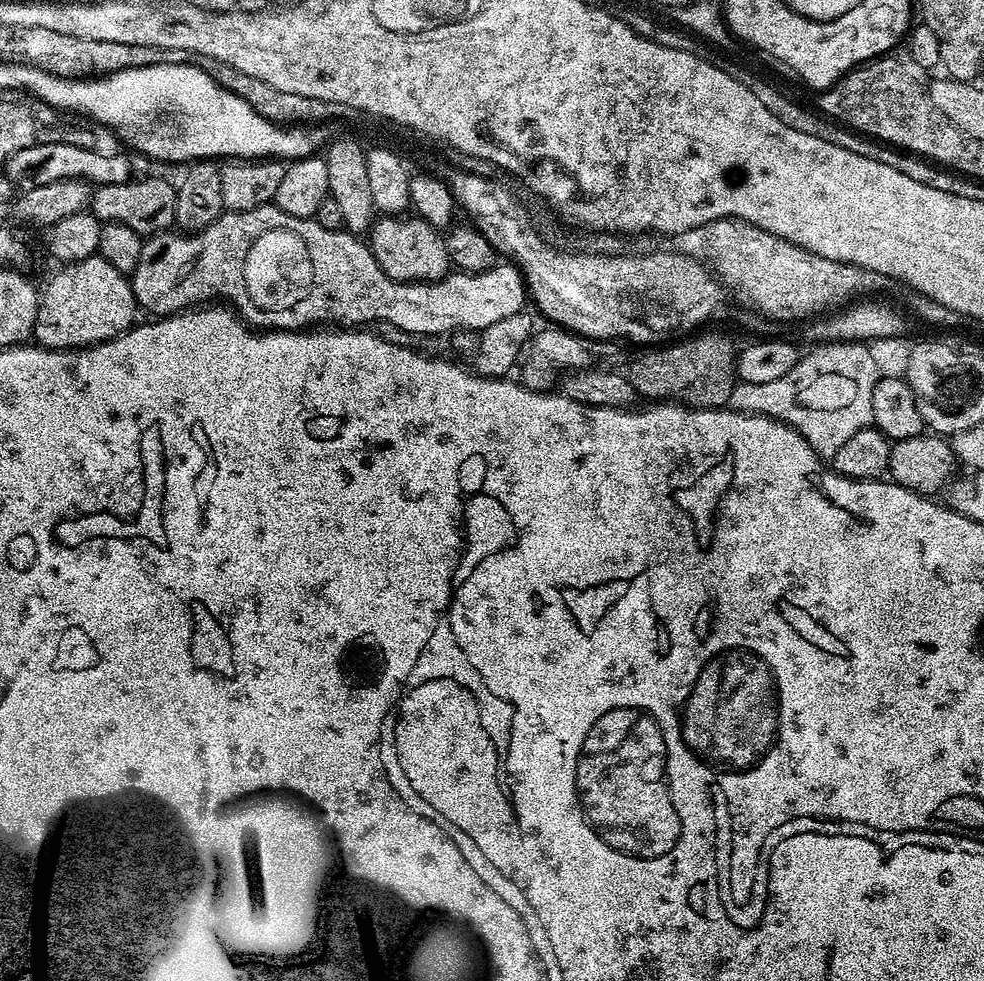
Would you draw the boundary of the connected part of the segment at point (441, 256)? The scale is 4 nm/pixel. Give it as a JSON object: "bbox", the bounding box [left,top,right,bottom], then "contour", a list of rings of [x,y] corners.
{"bbox":[370,214,450,282],"contour":[[[415,214],[399,216],[381,215],[370,229],[372,257],[392,280],[405,282],[431,282],[442,280],[450,271],[448,251],[437,229]]]}

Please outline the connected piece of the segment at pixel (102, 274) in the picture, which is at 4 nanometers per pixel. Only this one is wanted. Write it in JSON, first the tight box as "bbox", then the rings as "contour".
{"bbox":[34,254,138,350],"contour":[[[97,254],[82,262],[65,264],[59,270],[61,272],[42,288],[40,309],[38,310],[34,333],[35,343],[39,347],[59,348],[61,350],[92,347],[94,350],[98,350],[98,344],[121,336],[137,323],[138,305],[132,293],[131,279],[116,270],[102,255]]]}

